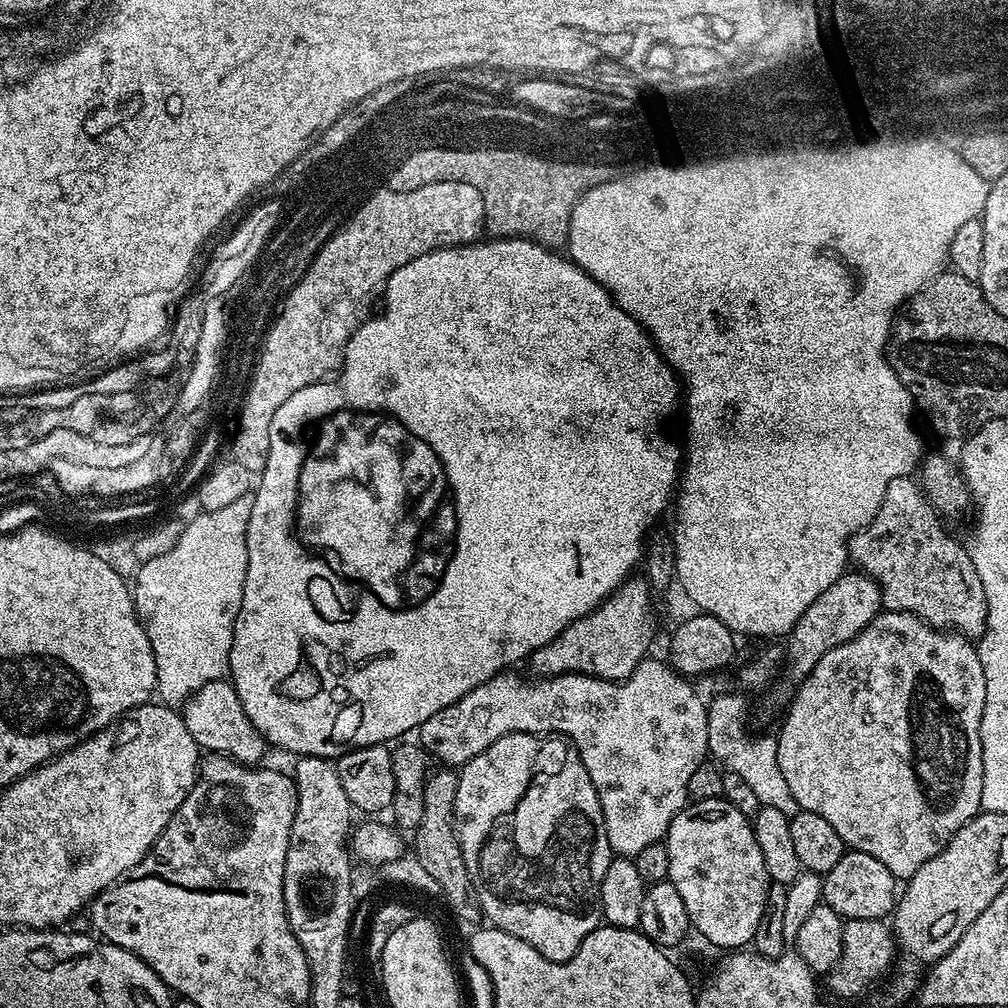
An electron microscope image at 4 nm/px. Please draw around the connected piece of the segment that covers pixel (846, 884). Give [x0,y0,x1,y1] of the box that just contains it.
[822,850,898,921]

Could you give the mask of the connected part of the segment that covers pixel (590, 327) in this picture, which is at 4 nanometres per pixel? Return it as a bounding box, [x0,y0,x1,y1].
[228,238,682,758]

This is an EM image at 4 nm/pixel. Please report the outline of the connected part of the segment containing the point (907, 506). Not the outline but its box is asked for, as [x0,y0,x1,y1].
[848,476,988,642]

